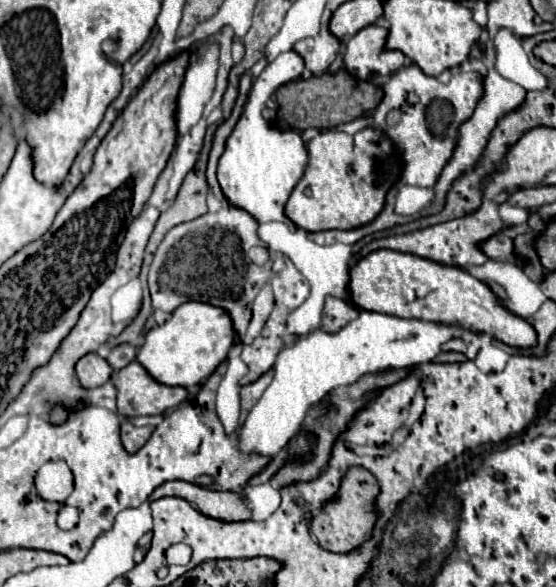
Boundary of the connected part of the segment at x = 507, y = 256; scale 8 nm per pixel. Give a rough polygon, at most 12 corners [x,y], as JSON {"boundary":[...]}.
{"boundary":[[507,234],[481,242],[489,258],[517,264],[513,242]]}

